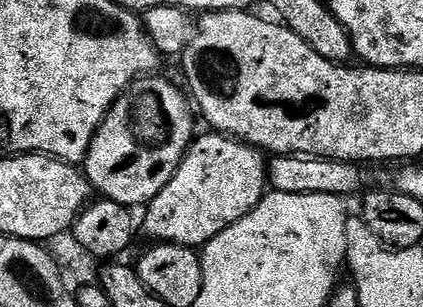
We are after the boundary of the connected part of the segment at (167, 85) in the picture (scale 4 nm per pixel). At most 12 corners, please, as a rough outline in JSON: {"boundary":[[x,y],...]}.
{"boundary":[[150,75],[92,139],[91,190],[149,205],[196,136],[191,98]]}

